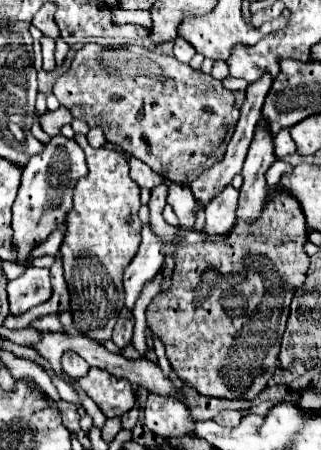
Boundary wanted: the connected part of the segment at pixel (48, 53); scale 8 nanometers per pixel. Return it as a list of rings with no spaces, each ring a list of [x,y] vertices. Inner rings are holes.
[[[41,36],[41,46],[43,46],[43,68],[53,70],[55,68],[55,40],[51,36]]]

